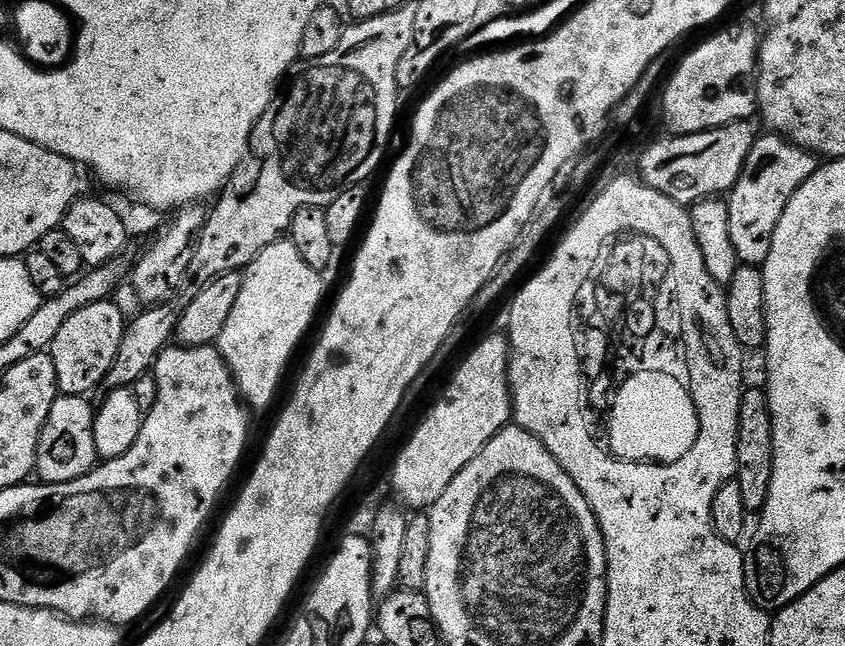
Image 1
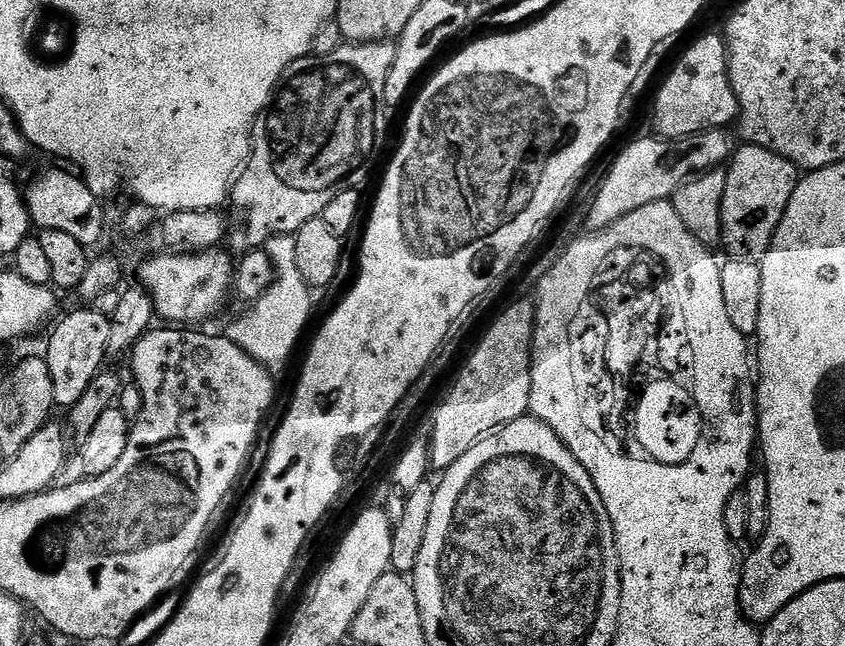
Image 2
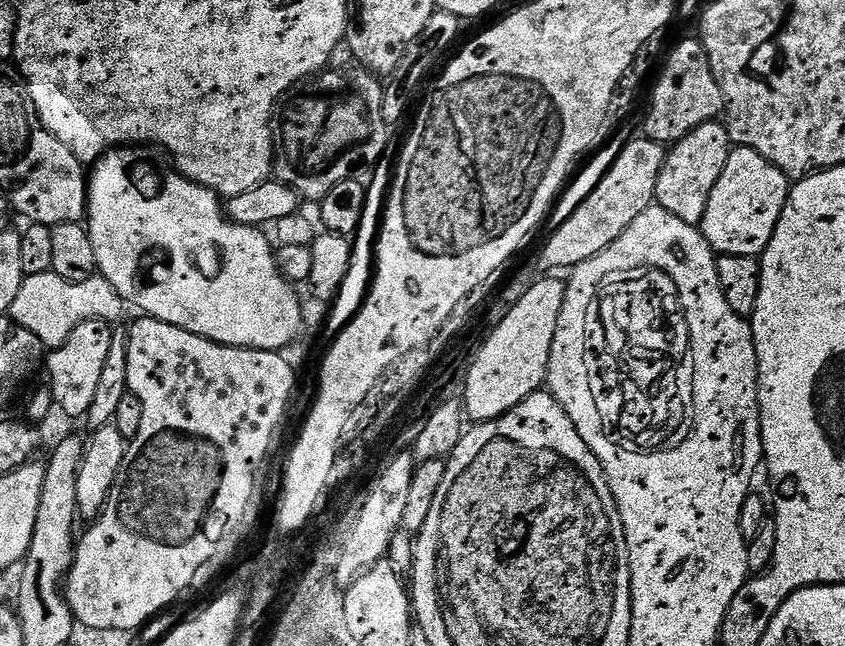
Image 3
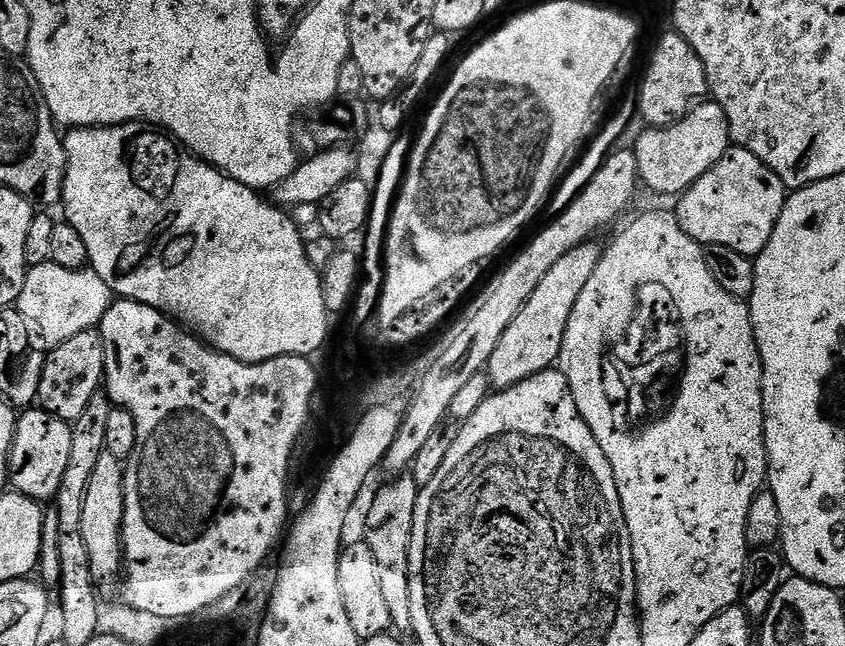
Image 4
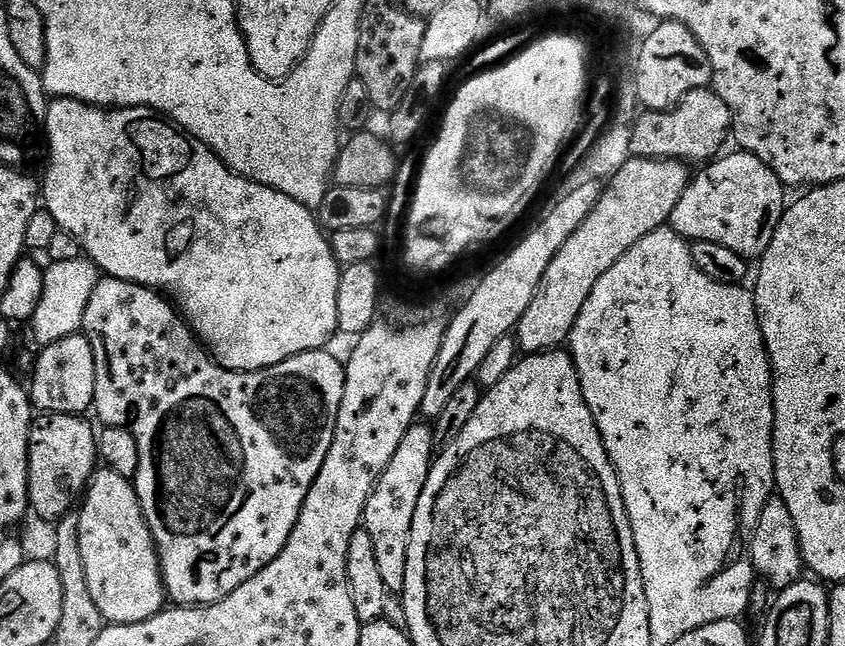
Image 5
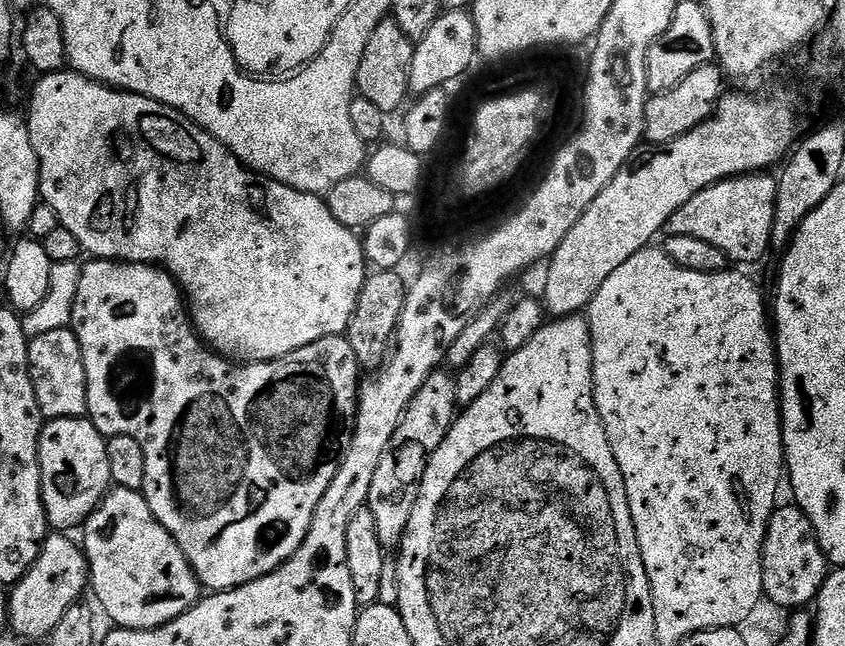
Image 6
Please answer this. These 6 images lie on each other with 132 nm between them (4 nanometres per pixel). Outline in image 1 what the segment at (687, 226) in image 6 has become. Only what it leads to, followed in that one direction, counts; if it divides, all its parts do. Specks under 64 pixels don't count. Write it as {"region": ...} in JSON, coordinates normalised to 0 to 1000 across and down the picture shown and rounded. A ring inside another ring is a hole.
{"region":[[[917,207],[896,209],[873,282],[860,299],[864,375],[876,409],[903,412],[916,375],[916,356],[940,300],[966,268],[968,248],[960,235]]]}

